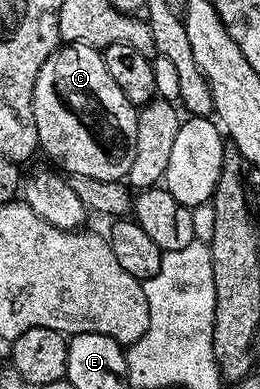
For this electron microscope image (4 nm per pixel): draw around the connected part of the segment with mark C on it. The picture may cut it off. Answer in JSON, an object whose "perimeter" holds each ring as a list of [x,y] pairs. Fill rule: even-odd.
{"perimeter":[[[62,44],[50,53],[36,76],[34,119],[41,153],[46,153],[55,163],[50,162],[67,175],[113,182],[121,182],[129,175],[132,160],[136,156],[138,110],[129,102],[120,85],[108,74],[101,49]]]}

